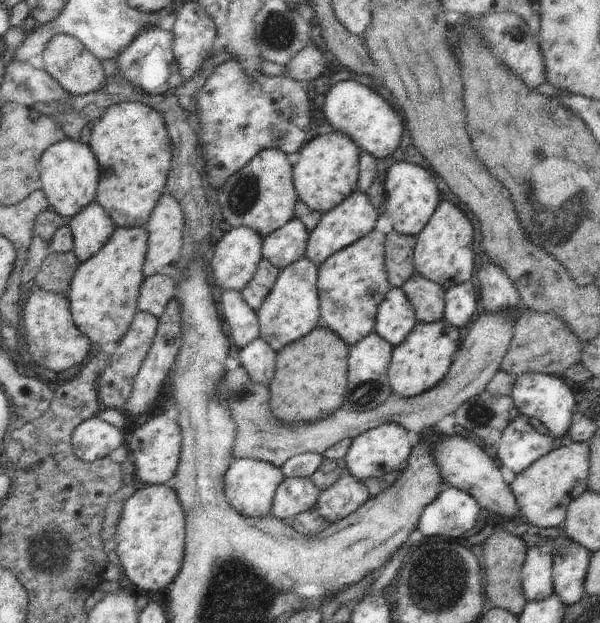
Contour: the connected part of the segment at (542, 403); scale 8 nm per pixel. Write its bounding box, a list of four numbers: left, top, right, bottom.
[511,373,576,436]

